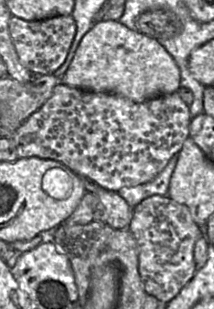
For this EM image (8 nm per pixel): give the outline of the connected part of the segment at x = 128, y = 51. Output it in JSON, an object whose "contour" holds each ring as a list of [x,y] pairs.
{"contour":[[[109,19],[94,23],[84,35],[62,79],[78,89],[113,93],[136,103],[177,92],[180,81],[177,63],[156,38]]]}

